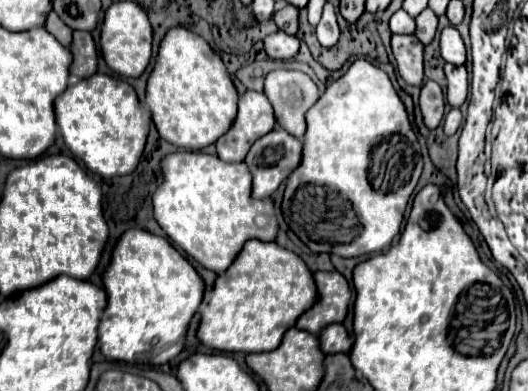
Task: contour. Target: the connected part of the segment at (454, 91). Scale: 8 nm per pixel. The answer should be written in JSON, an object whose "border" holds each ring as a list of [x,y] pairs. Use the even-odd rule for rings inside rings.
{"border":[[[446,63],[444,71],[448,79],[448,93],[446,93],[448,103],[452,107],[460,107],[468,97],[468,71],[464,65],[456,67],[452,63]]]}

